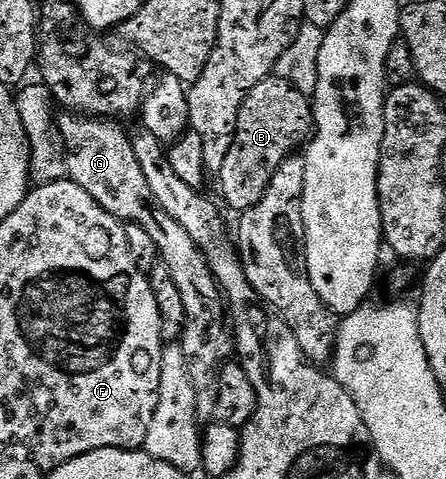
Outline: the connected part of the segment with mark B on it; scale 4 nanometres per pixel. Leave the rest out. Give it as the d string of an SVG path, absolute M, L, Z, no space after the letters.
M273 76L262 80L262 84L255 86L246 96L238 112L234 144L230 144L230 152L218 175L220 194L225 202L223 205L228 205L235 212L254 208L254 204L258 204L258 200L266 196L266 188L274 172L278 172L281 164L293 157L313 134L314 119L310 98L285 79Z

